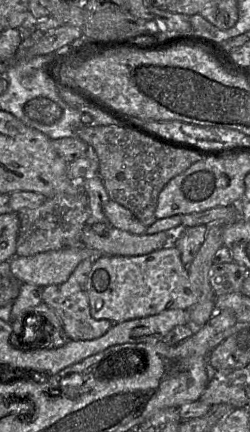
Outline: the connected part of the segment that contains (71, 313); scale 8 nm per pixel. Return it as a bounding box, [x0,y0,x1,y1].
[43,258,113,340]

